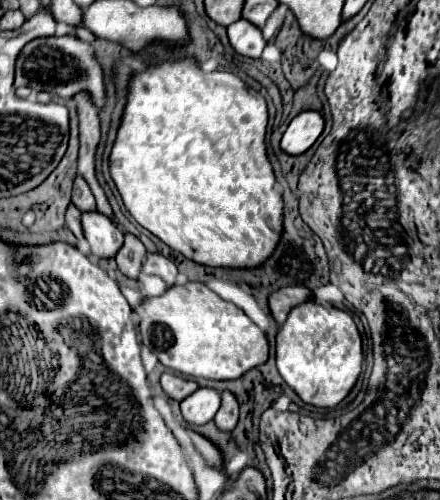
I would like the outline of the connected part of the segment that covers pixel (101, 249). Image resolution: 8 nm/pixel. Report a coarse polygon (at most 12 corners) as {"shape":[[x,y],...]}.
{"shape":[[101,212],[83,214],[97,258],[113,258],[123,234]]}

